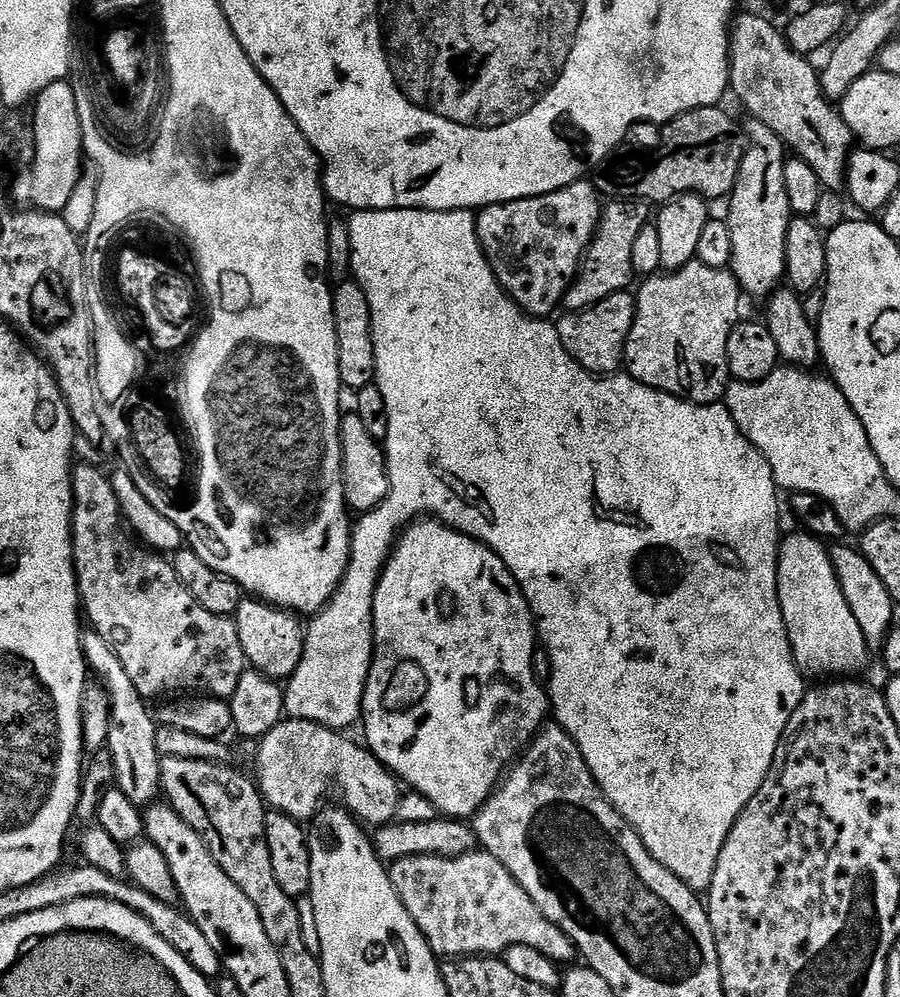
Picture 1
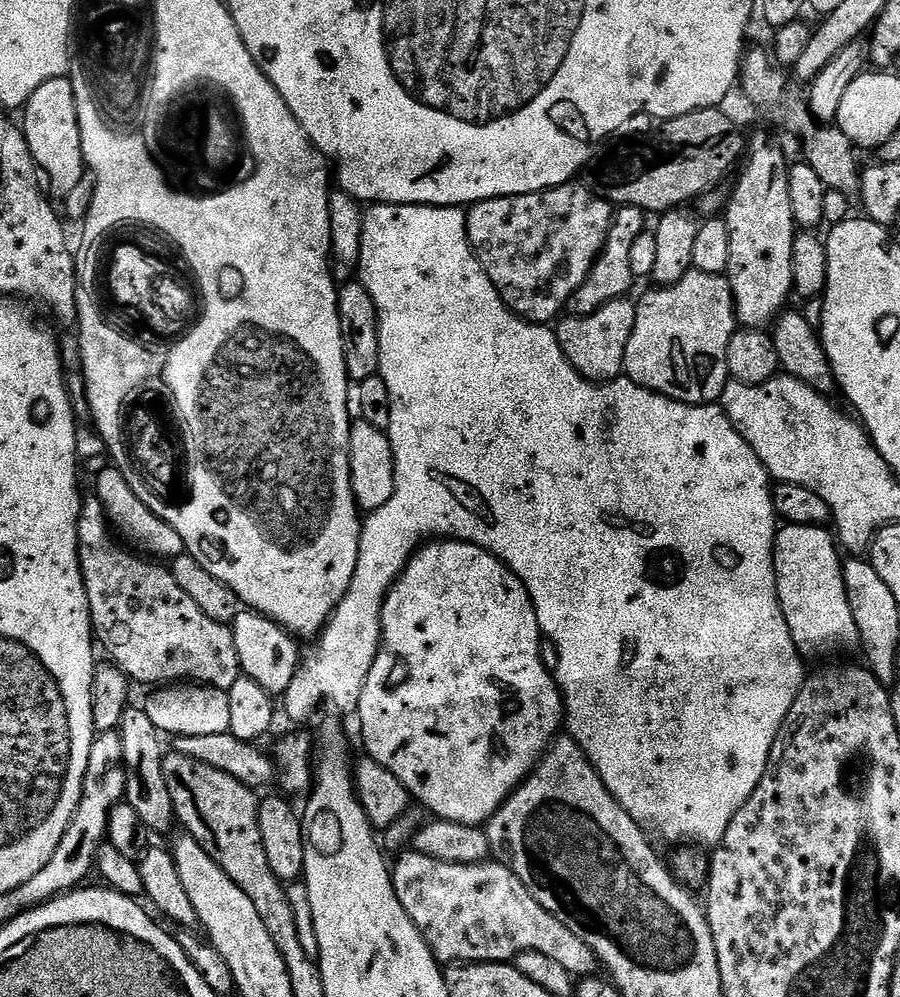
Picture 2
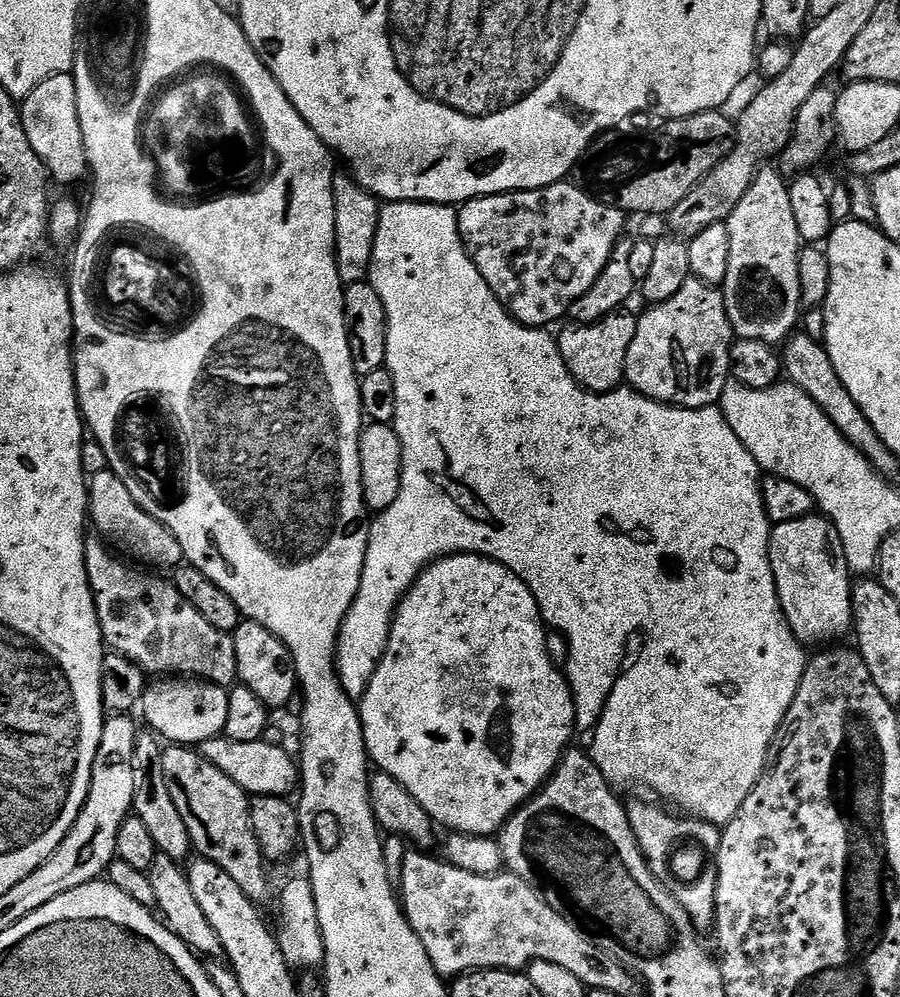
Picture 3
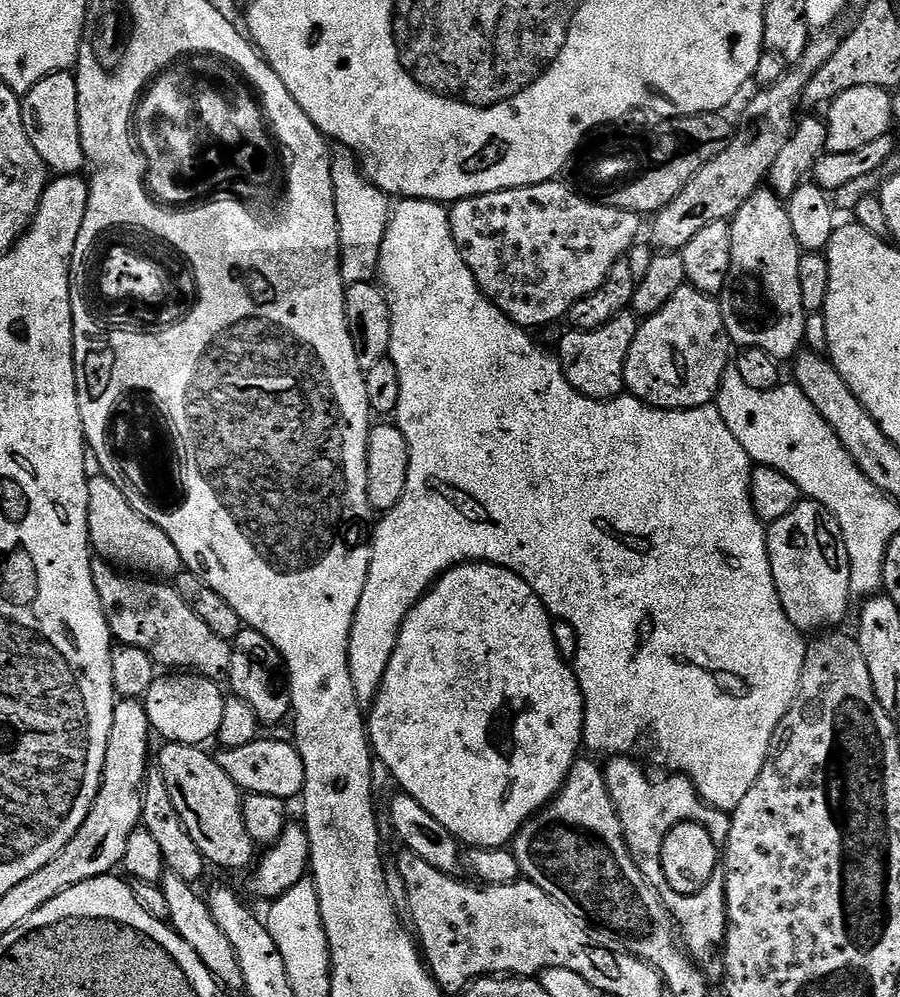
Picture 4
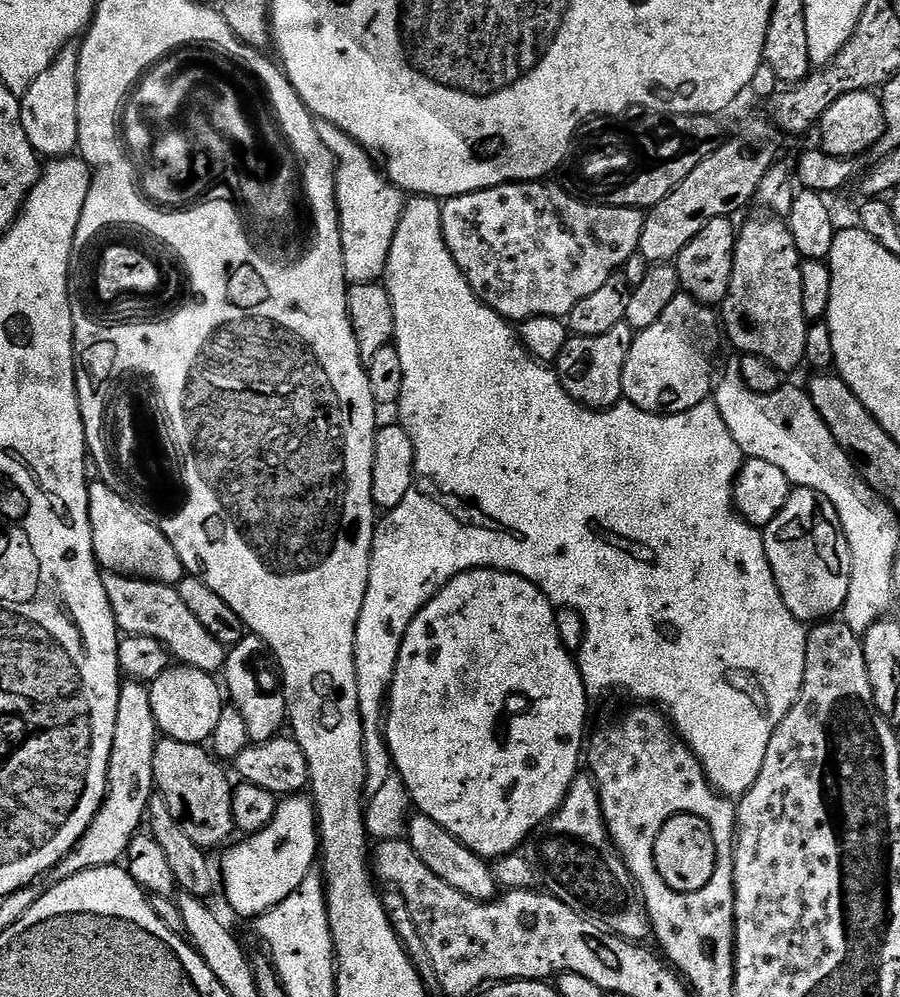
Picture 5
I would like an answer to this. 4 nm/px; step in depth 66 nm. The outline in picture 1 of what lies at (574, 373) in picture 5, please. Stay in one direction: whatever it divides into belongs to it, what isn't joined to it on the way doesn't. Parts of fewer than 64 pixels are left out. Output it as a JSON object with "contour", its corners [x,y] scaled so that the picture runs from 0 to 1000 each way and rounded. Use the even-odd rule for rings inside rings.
{"contour":[[[701,292],[678,295],[678,299],[669,299],[660,307],[641,313],[628,312],[623,321],[617,322],[620,339],[624,339],[624,347],[651,372],[661,377],[679,377],[690,372],[693,364],[696,343],[700,339],[700,327],[704,327],[707,318],[707,299]]]}

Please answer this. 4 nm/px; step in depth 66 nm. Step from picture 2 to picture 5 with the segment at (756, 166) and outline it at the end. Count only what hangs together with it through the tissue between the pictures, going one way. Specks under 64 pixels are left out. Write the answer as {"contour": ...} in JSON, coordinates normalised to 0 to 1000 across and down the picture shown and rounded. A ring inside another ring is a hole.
{"contour":[[[857,215],[840,217],[831,221],[821,230],[818,238],[816,271],[811,279],[811,291],[802,306],[802,329],[807,341],[819,349],[819,354],[829,357],[851,359],[868,375],[877,375],[888,365],[894,364],[896,335],[900,322],[892,315],[891,309],[891,258],[882,247],[874,224]]]}

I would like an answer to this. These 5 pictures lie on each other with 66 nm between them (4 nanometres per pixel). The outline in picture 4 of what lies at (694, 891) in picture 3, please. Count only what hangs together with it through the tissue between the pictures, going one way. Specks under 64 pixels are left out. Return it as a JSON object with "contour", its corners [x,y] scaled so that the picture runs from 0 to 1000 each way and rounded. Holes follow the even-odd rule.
{"contour":[[[686,756],[674,763],[676,766],[670,767],[673,792],[678,792],[682,812],[687,812],[687,824],[691,824],[691,837],[696,841],[696,849],[700,853],[709,873],[713,873],[713,881],[718,881],[718,885],[722,885],[722,889],[727,889],[727,893],[733,898],[740,913],[751,924],[751,930],[756,936],[760,952],[769,960],[770,967],[782,975],[788,984],[799,984],[804,977],[803,954],[807,937],[809,936],[809,910],[807,909],[804,876],[797,873],[780,893],[776,893],[773,897],[753,897],[744,891],[744,885],[738,883],[733,858],[736,857],[737,843],[744,836],[746,830],[753,825],[779,826],[792,839],[792,845],[802,849],[809,844],[811,828],[813,827],[812,817],[791,806],[783,806],[782,801],[773,794],[773,789],[769,786],[768,780],[762,776],[738,776],[742,778],[736,779],[734,782],[723,782],[716,775],[714,768],[702,761],[707,760],[698,756]]]}

